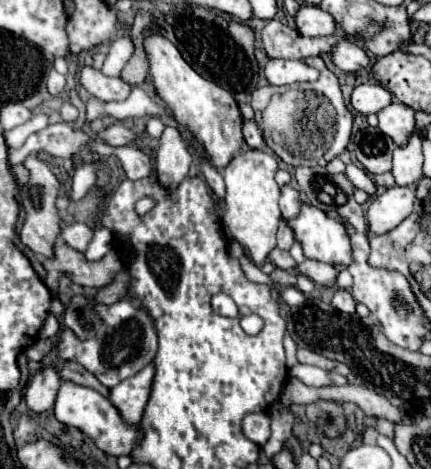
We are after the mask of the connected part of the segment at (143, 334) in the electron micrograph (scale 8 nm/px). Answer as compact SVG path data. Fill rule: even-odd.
M129 299L113 305L95 305L95 311L101 315L101 327L97 329L97 335L93 335L93 339L77 339L77 335L65 327L57 341L57 355L63 361L81 363L101 383L105 383L105 387L111 389L153 361L157 351L157 335L153 331L151 317L141 307L133 307Z

